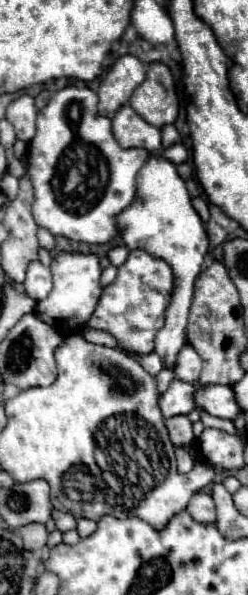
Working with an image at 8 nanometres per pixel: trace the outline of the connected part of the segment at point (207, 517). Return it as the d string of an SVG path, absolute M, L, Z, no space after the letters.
M196 493L190 503L188 503L188 513L198 521L198 523L214 523L216 521L216 509L210 493Z

